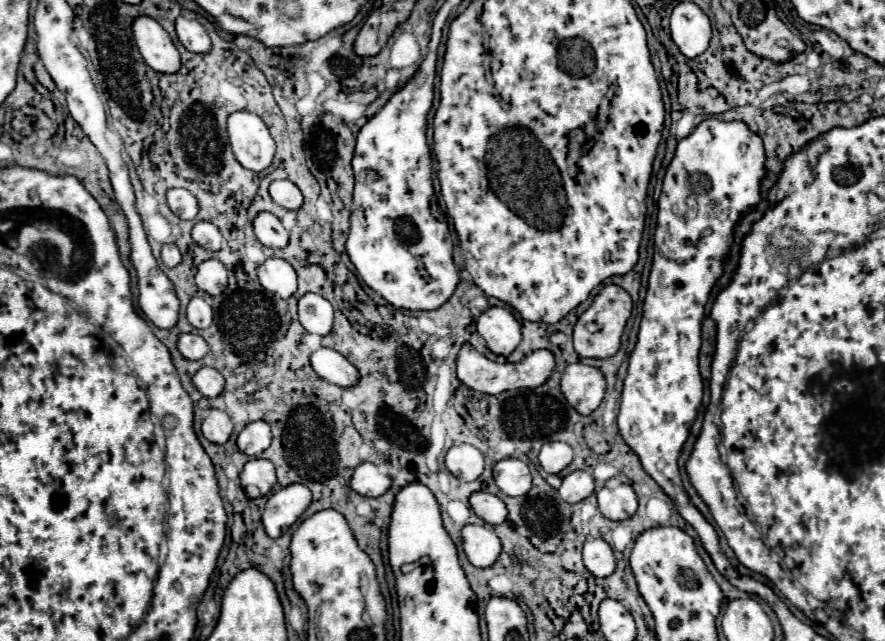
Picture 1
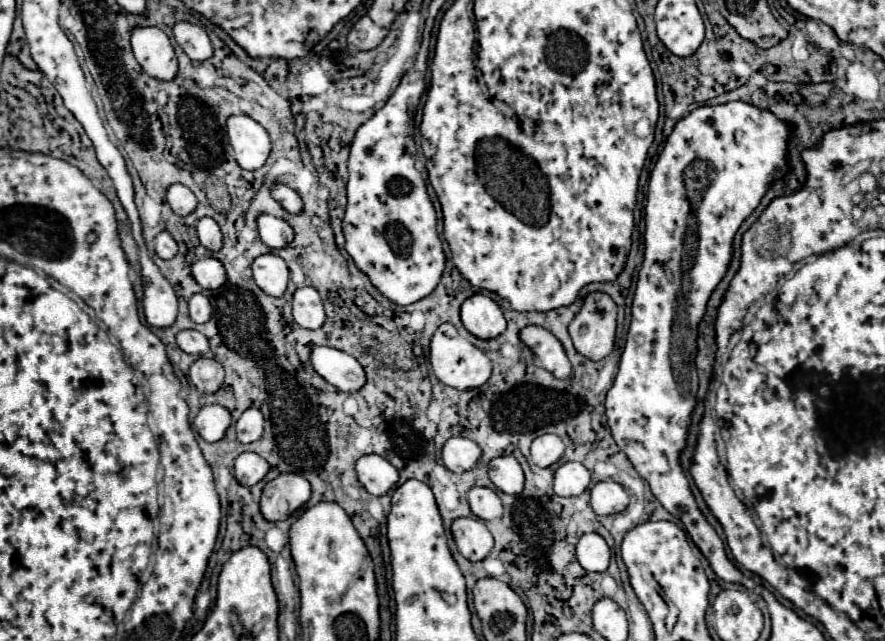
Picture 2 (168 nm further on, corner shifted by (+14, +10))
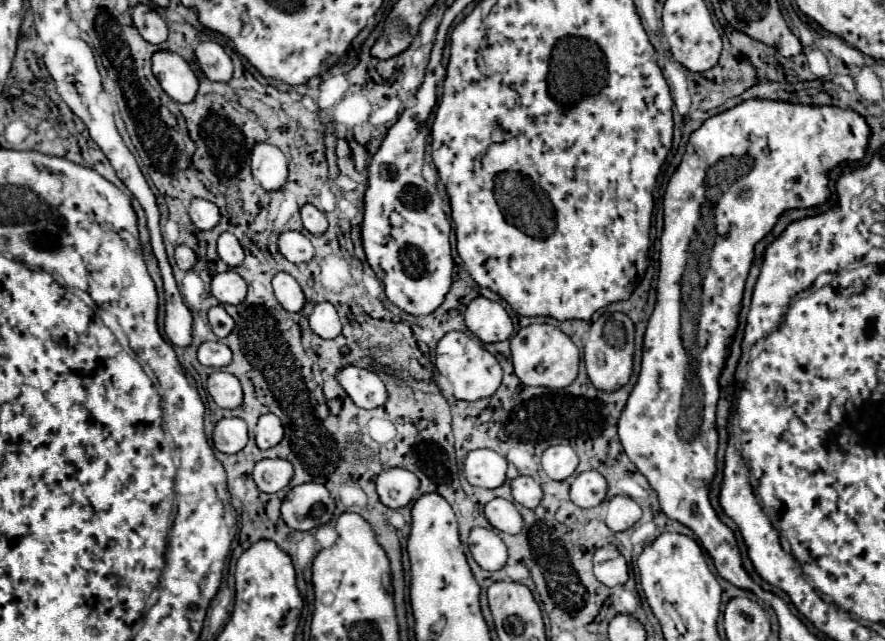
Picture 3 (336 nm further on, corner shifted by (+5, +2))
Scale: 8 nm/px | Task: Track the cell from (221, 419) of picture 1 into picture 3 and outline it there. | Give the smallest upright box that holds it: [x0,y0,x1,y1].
[213,418,247,454]

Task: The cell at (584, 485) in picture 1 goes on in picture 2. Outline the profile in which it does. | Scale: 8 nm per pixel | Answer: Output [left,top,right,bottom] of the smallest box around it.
[554,462,590,496]

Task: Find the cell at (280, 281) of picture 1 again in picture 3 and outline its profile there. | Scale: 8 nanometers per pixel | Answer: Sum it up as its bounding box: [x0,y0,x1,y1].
[273,272,305,312]

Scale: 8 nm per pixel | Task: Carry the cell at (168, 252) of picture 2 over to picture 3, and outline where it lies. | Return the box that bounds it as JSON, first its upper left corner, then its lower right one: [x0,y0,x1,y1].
[175,246,195,270]

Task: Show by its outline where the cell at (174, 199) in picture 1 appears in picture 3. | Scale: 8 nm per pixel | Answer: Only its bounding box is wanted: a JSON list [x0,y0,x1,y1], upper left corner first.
[189,198,219,230]

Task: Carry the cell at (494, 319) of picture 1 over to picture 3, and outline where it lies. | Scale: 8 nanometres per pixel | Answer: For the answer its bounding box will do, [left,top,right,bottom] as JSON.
[465,296,513,342]

